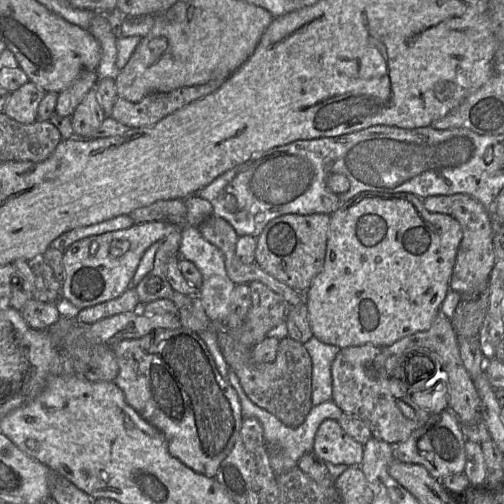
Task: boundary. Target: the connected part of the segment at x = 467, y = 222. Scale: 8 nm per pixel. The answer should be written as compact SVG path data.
M467 194L430 196L422 199L424 207L431 213L447 214L456 219L462 229L462 240L457 252L455 266L449 281L449 290L460 295L473 292L487 282L495 262L493 247L493 220L489 210Z

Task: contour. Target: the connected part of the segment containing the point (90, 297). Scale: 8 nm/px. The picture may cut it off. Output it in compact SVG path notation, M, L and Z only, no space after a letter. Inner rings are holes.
M165 221L135 223L127 229L89 236L74 242L63 253L65 279L60 298L68 300L79 309L84 309L119 297L131 287L144 252L178 227ZM118 240L129 241L130 247L120 257L115 257L110 249L111 244Z

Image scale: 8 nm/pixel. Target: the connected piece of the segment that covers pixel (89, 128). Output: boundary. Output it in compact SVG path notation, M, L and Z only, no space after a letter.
M91 90L71 115L74 136L90 138L102 125L106 117L96 90Z

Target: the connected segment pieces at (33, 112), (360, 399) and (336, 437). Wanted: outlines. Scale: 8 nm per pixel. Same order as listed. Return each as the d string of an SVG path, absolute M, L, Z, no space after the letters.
M29 81L10 93L3 113L23 124L34 123L37 121L39 103L46 93Z
M366 344L341 349L331 368L332 401L344 413L362 420L373 437L395 447L405 441L413 431L421 428L432 416L449 408L448 387L436 391L436 380L430 378L424 383L422 378L409 390L407 403L395 399L389 389L384 363L385 355L381 347Z
M327 419L317 429L312 452L324 462L360 466L364 446L349 436L337 420Z

